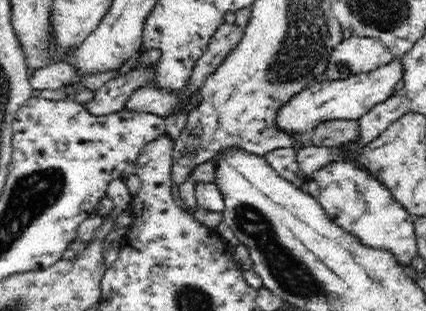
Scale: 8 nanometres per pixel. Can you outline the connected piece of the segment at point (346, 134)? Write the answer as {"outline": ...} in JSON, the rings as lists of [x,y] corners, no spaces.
{"outline":[[[328,120],[313,128],[312,142],[314,146],[340,147],[343,144],[357,141],[360,129],[357,120]]]}

